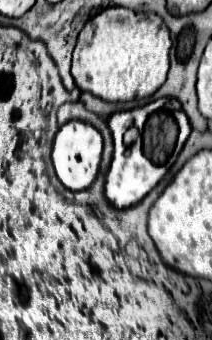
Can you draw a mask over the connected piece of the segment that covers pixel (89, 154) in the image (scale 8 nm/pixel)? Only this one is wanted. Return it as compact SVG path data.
M73 120L73 122L67 122L65 126L61 126L55 136L53 154L51 154L55 172L57 172L57 178L61 180L61 184L73 192L85 190L87 186L91 186L91 182L97 178L97 172L99 172L101 152L103 152L101 132L97 128L93 128L91 124Z

